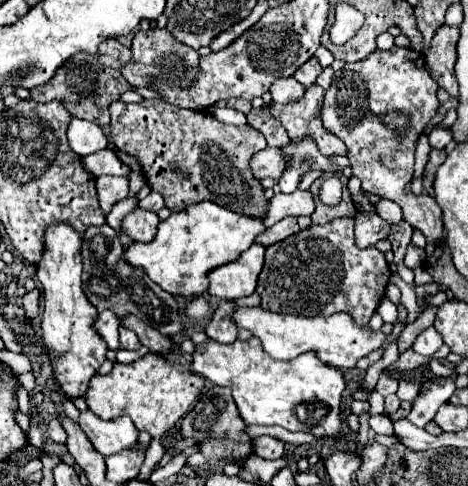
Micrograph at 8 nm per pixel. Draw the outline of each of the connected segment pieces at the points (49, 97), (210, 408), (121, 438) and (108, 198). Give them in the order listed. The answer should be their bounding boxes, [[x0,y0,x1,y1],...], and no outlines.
[[30,37,130,129],[182,381,252,463],[78,409,138,457],[96,175,128,213]]

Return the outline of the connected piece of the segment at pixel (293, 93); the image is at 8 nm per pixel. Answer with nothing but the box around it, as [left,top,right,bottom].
[270,77,304,103]

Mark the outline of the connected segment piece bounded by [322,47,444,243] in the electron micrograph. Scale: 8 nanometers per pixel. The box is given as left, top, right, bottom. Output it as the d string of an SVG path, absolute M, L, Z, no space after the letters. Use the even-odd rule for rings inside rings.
M392 47L336 71L322 105L322 125L346 143L352 175L362 181L364 191L398 203L404 221L420 229L428 243L442 241L442 211L432 197L414 195L406 191L406 185L414 175L416 141L438 111L436 89L422 53Z

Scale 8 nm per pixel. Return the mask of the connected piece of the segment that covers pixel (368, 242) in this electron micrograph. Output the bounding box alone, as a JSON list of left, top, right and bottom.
[356,213,390,249]

